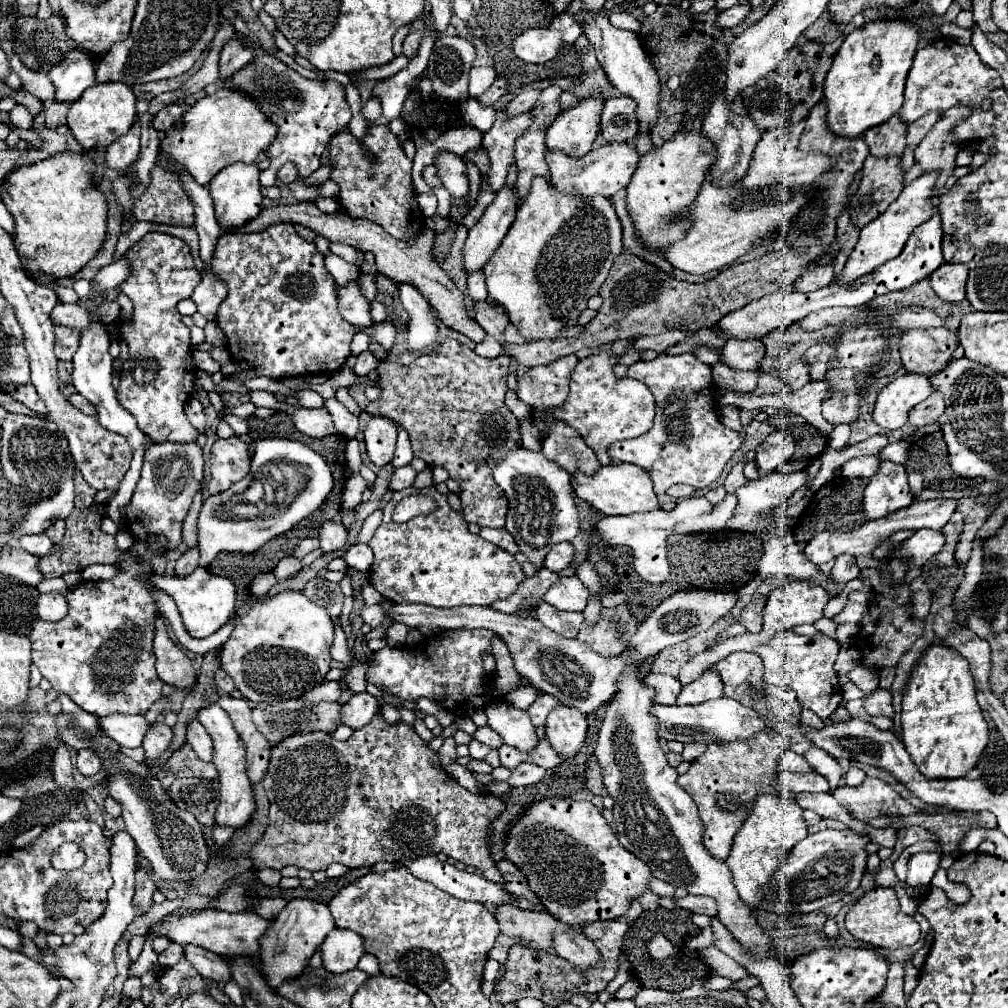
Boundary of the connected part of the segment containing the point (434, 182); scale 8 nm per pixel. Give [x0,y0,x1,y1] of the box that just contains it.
[422,164,442,188]

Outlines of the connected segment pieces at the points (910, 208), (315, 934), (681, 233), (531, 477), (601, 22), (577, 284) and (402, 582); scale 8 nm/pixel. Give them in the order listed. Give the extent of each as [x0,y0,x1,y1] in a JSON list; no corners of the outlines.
[[836,172,938,284],[260,900,334,990],[626,132,714,252],[492,444,580,568],[582,12,660,132],[486,176,622,340],[368,486,526,608]]

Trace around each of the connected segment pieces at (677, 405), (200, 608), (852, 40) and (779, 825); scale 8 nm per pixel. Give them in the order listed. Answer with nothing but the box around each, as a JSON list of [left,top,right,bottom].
[[610,352,742,494],[152,568,236,638],[824,18,920,138],[724,794,808,908]]

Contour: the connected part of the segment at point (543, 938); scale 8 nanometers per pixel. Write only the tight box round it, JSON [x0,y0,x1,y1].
[488,904,570,964]

